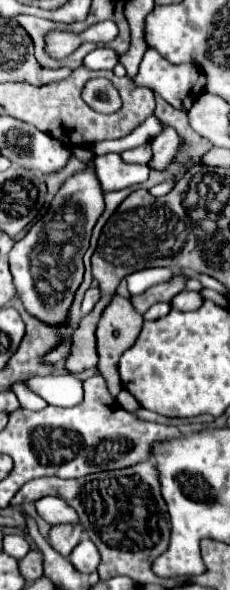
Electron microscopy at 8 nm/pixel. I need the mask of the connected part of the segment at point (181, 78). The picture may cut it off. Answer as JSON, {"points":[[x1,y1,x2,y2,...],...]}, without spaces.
{"points":[[147,49,141,65,139,65,139,73,133,77,133,83,137,87,147,87,155,93,159,93,167,103,171,103,175,109,181,111,189,111,193,101,203,93,203,85,205,85,205,77,199,71,197,65,185,63,185,65,171,65,169,61,165,61,155,49]]}

